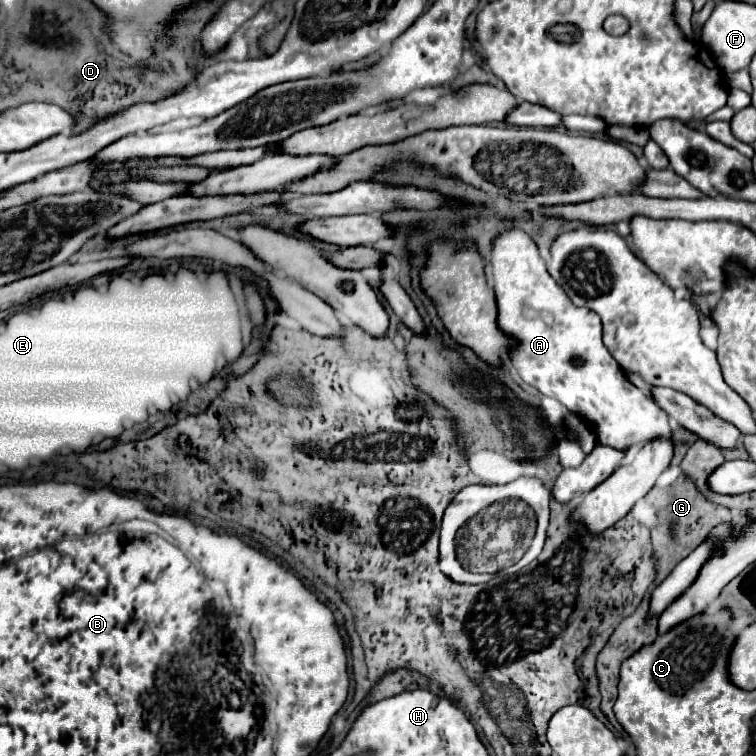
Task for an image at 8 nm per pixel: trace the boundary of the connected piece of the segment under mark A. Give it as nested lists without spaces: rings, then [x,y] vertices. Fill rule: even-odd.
[[[511,228],[497,234],[491,242],[489,264],[499,308],[499,326],[519,342],[509,354],[509,360],[523,382],[591,422],[603,446],[629,450],[635,444],[671,434],[665,412],[661,412],[643,390],[629,382],[601,342],[599,316],[587,308],[573,306],[569,296],[565,296],[559,284],[549,276],[535,242],[523,230]],[[573,356],[583,358],[583,366],[575,368],[571,364]]]

